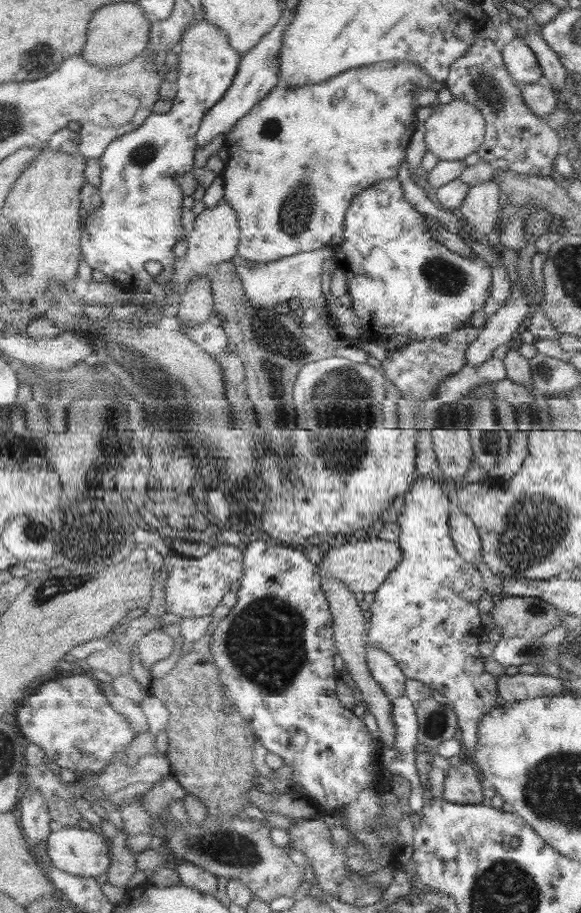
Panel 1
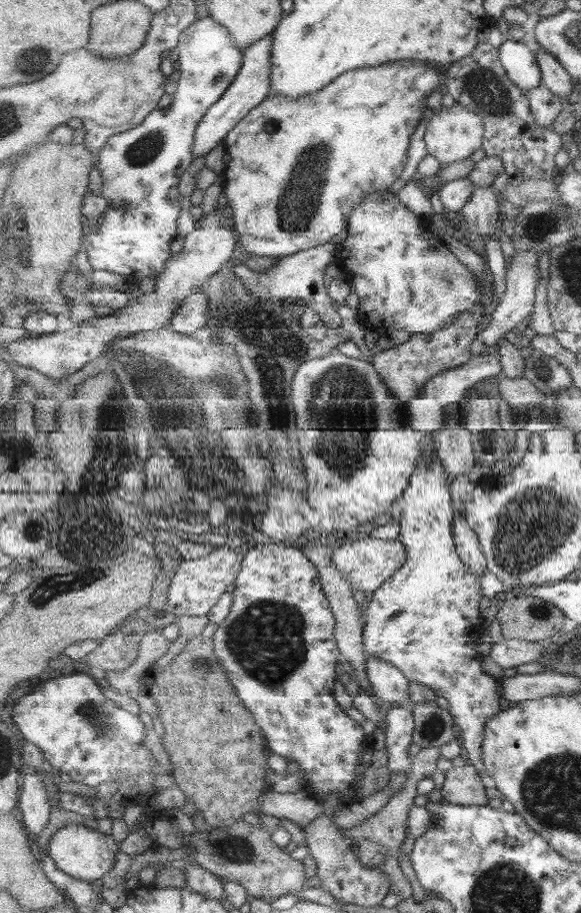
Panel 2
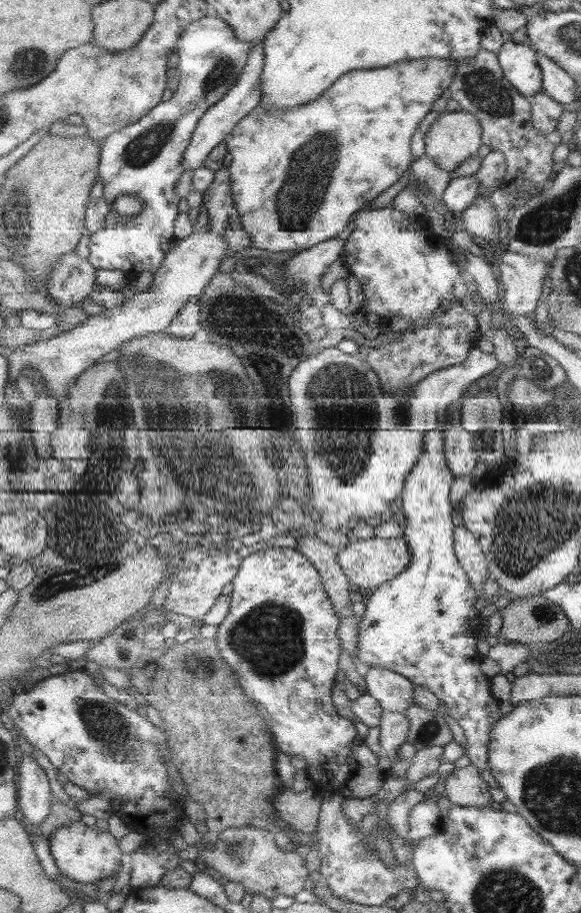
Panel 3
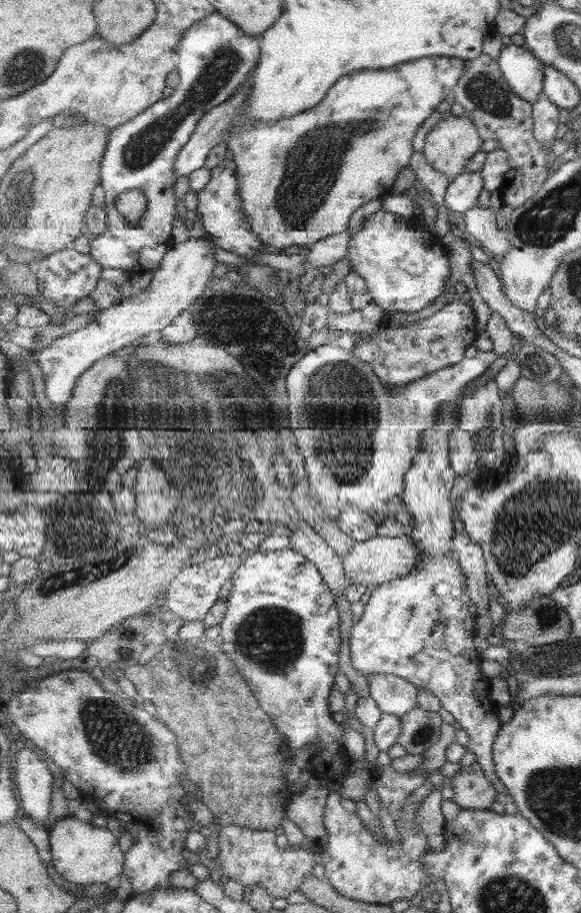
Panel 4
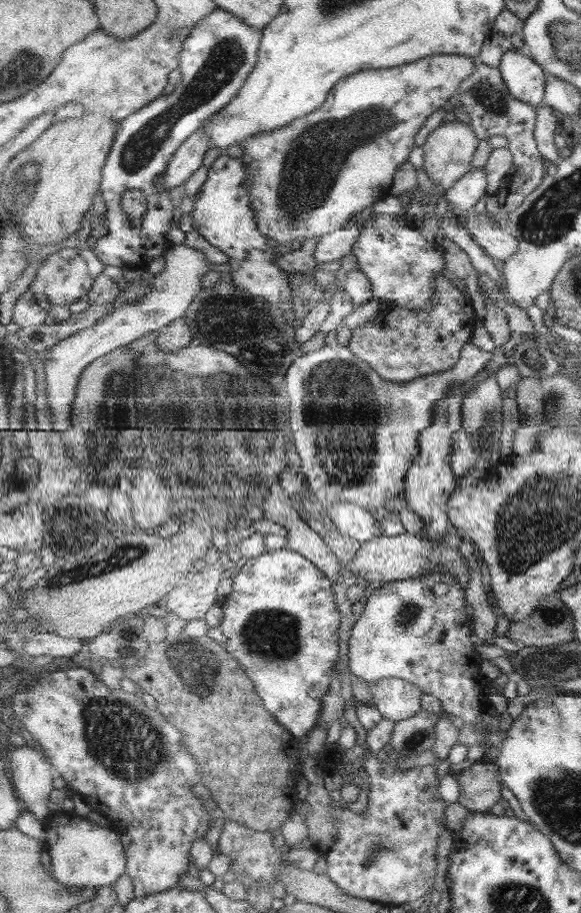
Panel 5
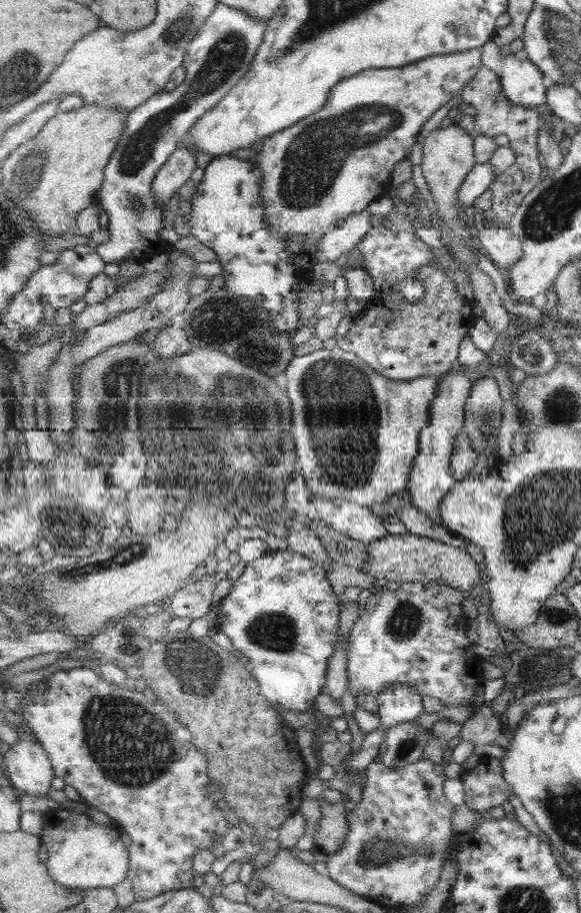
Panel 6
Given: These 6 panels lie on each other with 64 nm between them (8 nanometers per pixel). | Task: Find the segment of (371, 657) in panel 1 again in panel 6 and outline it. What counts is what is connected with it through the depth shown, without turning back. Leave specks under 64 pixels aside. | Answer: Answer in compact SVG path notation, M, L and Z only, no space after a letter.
M389 685L376 697L380 704L379 715L384 728L415 720L424 713L423 695L411 685Z

